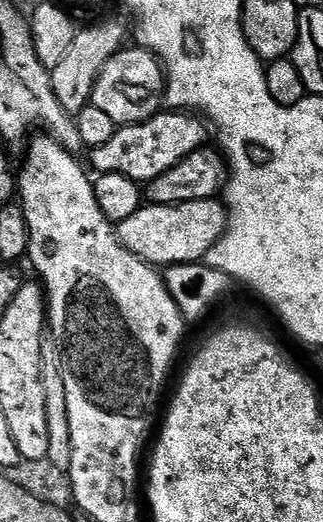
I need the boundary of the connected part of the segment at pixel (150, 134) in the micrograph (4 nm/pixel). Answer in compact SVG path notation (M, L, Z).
M182 110L159 111L153 120L145 120L142 124L127 124L119 127L118 131L112 134L112 138L108 138L108 142L104 142L104 146L95 148L89 153L91 164L89 164L89 167L91 169L94 167L96 170L95 173L98 174L104 172L119 172L133 180L149 182L160 174L172 170L181 160L188 158L188 154L197 152L199 148L203 147L207 143L205 127L207 128L207 125L197 115L187 115Z

